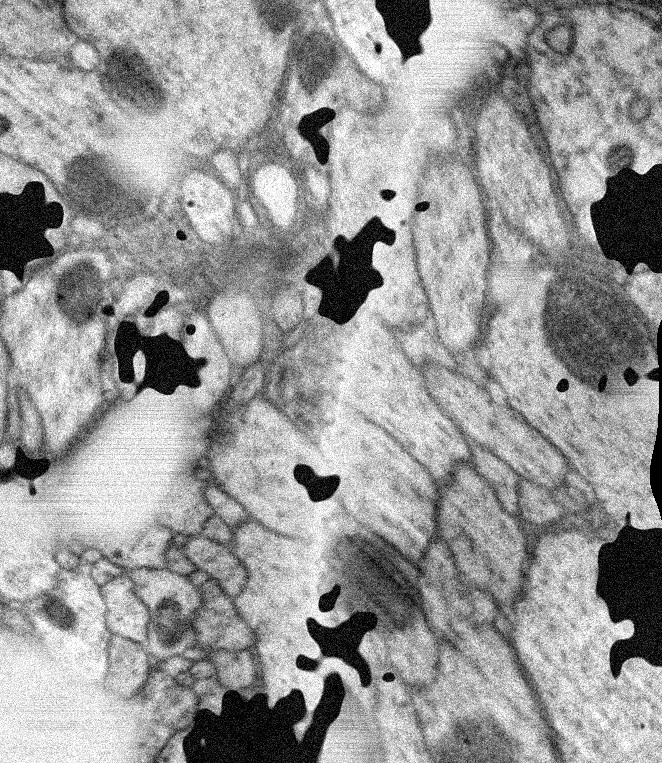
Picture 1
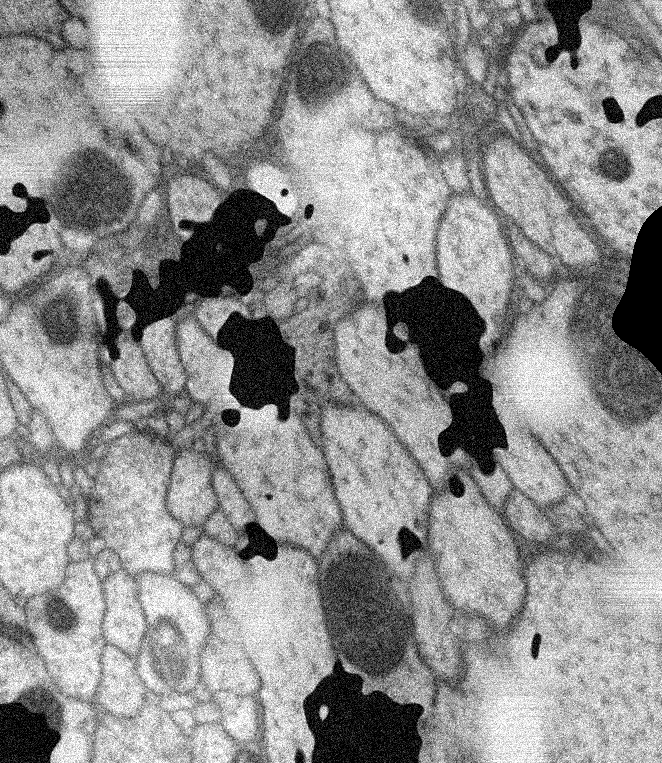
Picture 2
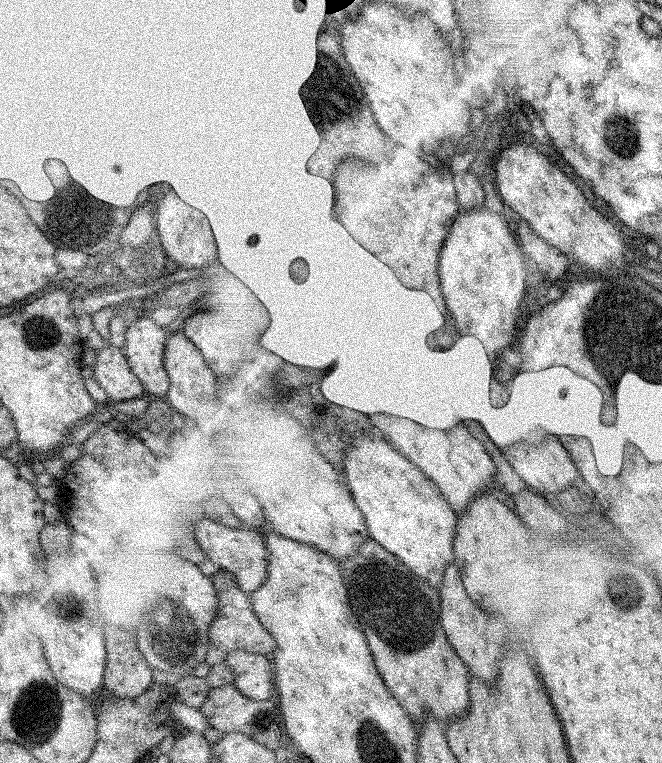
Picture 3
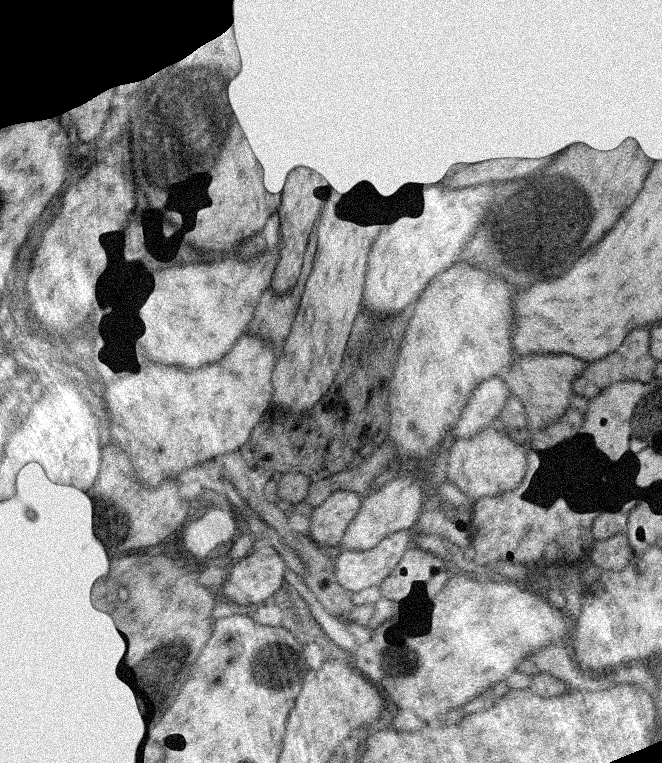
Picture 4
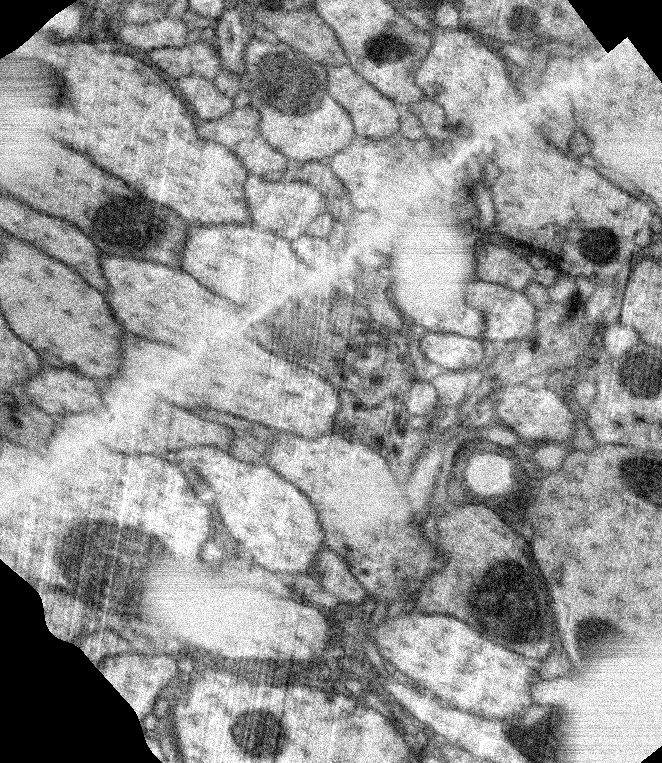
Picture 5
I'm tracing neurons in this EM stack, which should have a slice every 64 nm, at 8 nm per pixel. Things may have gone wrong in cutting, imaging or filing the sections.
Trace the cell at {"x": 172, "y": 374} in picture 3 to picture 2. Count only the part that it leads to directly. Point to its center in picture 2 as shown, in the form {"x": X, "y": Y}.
{"x": 206, "y": 364}

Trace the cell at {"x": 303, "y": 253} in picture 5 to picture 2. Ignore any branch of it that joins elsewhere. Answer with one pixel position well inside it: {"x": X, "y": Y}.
{"x": 232, "y": 502}

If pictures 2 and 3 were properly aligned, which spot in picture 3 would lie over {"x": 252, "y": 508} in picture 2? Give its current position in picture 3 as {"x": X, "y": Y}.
{"x": 257, "y": 503}

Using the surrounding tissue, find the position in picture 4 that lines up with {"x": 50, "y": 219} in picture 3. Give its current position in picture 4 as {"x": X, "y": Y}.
{"x": 287, "y": 688}

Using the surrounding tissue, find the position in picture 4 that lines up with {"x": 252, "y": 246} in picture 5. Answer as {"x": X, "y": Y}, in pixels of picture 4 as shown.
{"x": 492, "y": 333}

